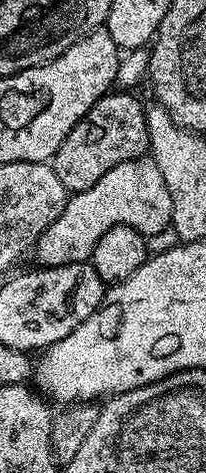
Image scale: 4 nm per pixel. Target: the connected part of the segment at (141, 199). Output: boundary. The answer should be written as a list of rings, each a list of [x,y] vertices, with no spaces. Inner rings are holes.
[[[152,157],[123,161],[111,173],[103,173],[91,189],[68,196],[58,219],[39,236],[35,254],[42,268],[84,263],[92,260],[99,237],[115,225],[127,225],[148,237],[167,229],[172,221],[171,193],[167,181],[163,181],[163,173],[159,173],[159,165],[155,165]]]

